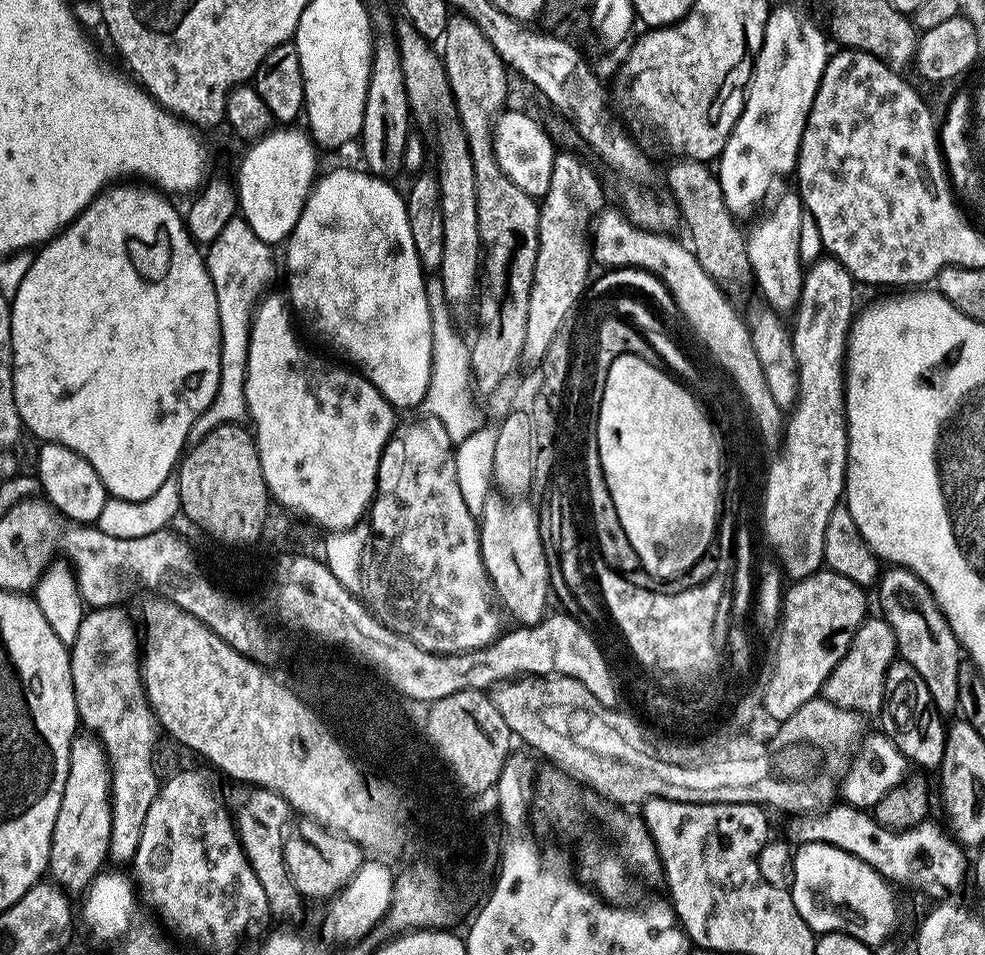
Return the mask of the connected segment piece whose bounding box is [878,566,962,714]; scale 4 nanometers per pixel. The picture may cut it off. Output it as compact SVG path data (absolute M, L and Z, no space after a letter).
M892 566L881 575L880 608L884 619L893 628L896 651L914 670L918 670L936 711L941 714L955 713L958 709L958 666L962 662L960 639L946 622L944 611L938 606L932 591L908 568Z

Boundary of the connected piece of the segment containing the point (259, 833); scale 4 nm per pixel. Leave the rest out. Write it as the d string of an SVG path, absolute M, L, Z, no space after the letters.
M256 790L253 793L253 796L240 796L236 800L234 823L240 844L244 847L249 862L252 863L252 869L258 874L258 882L262 882L262 890L266 890L269 909L275 915L277 912L280 916L292 916L299 910L302 897L294 882L288 879L288 872L284 868L282 845L294 812L288 807L288 803L274 792Z

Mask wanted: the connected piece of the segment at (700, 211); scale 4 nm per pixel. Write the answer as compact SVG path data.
M680 158L672 163L676 164L668 168L667 191L680 209L683 227L688 227L687 239L702 270L706 270L713 282L728 294L733 294L747 284L751 285L754 277L748 257L748 242L745 233L740 233L740 228L736 225L739 224L737 217L726 206L719 175L713 169L711 172L708 169L711 167L703 160Z

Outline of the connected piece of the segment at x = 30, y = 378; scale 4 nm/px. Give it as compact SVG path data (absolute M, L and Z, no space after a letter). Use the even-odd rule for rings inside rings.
M112 186L100 193L63 232L52 237L33 255L30 270L26 270L26 278L22 278L22 286L18 286L18 290L11 297L10 307L12 310L12 381L14 382L14 402L18 406L18 414L20 415L20 423L25 429L28 428L37 436L37 441L47 442L50 444L61 444L70 450L77 452L82 458L86 458L86 462L90 462L90 466L94 466L94 470L98 470L98 478L102 478L104 488L108 491L109 497L116 497L122 500L146 500L160 486L170 480L170 477L177 471L178 461L181 459L182 453L185 451L186 445L189 443L188 435L191 426L194 425L196 419L207 410L215 395L218 394L220 382L220 330L219 330L219 312L218 298L215 297L215 288L212 285L210 274L205 264L205 257L202 255L201 249L198 247L197 241L193 240L188 232L188 225L185 217L171 204L169 197L165 193L157 190L152 186L140 186L144 188L120 188L124 186Z

